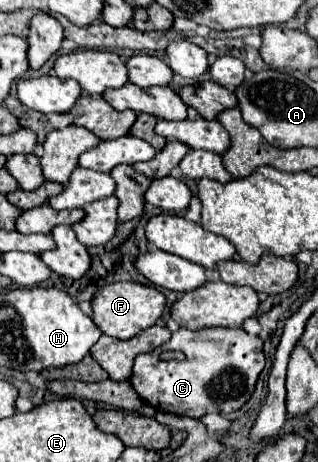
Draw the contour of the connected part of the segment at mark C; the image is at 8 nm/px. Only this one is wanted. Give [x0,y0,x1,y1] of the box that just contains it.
[129,328,265,418]

